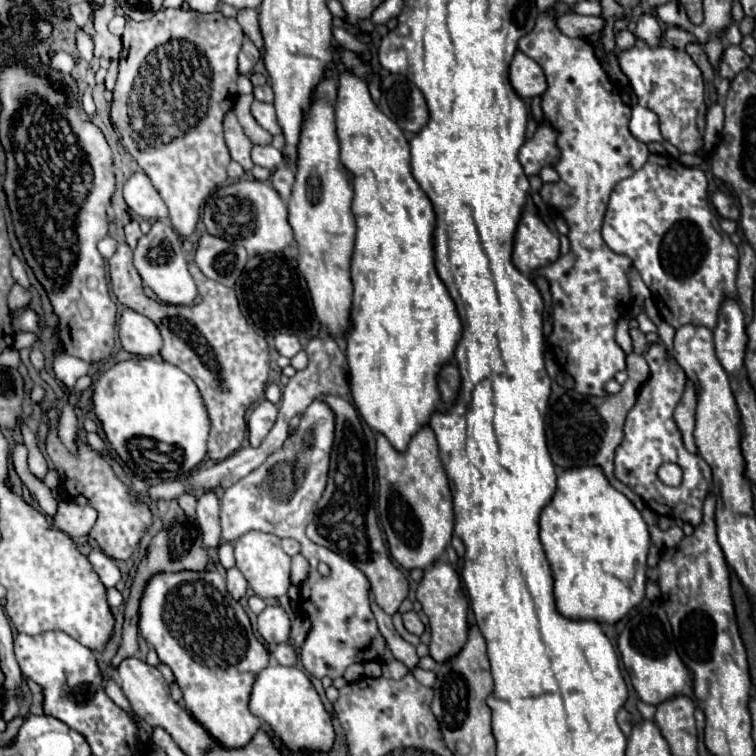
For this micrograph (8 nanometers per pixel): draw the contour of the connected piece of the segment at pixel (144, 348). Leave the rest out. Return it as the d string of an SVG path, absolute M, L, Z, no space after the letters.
M125 308L119 318L119 338L123 350L135 356L157 356L161 350L161 334L157 326L131 308Z

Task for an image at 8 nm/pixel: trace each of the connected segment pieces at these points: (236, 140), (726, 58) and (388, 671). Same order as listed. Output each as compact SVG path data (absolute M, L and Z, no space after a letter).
M233 110L227 112L223 126L225 126L225 142L227 142L227 148L231 152L231 158L235 162L239 162L245 170L251 170L253 168L253 160L251 160L249 152L251 152L253 144L251 144L251 140L247 140L247 134L243 132L241 124L237 122Z
M727 46L723 50L721 62L719 62L719 76L723 78L735 78L741 70L745 70L751 62L751 56L747 56L739 46Z
M389 660L387 664L383 664L383 678L393 678L393 680L399 680L407 674L407 666L399 660Z

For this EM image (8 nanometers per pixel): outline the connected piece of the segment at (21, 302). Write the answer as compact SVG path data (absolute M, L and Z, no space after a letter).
M15 284L11 294L9 294L9 302L7 304L9 304L11 312L25 308L29 304L29 290L23 290L19 284Z

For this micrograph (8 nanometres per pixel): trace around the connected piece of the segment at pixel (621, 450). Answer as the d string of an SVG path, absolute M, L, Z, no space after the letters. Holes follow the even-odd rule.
M663 342L651 344L643 356L651 374L637 390L635 406L627 414L623 428L625 436L615 452L615 478L639 494L651 510L663 510L663 516L679 514L683 518L701 518L703 500L711 492L711 468L699 454L685 450L681 432L673 420L673 410L683 396L687 376L675 358L669 358ZM665 462L675 462L683 470L681 486L665 486L657 478L657 468Z

